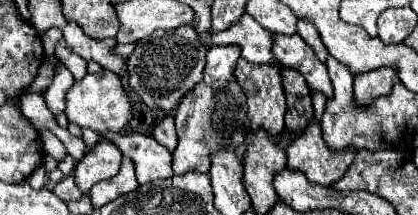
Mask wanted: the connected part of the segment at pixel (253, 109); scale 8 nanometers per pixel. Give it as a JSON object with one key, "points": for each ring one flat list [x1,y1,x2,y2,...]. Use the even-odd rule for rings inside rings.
{"points":[[240,57,234,75,236,75,238,85,242,87,242,91,246,95,250,129,252,131,264,129,272,137,280,135,282,129,284,129,284,113,286,113,286,97,284,97,284,89,282,89,280,69,274,67,272,63,268,63,268,65,256,65,256,63,248,63,246,59]]}

